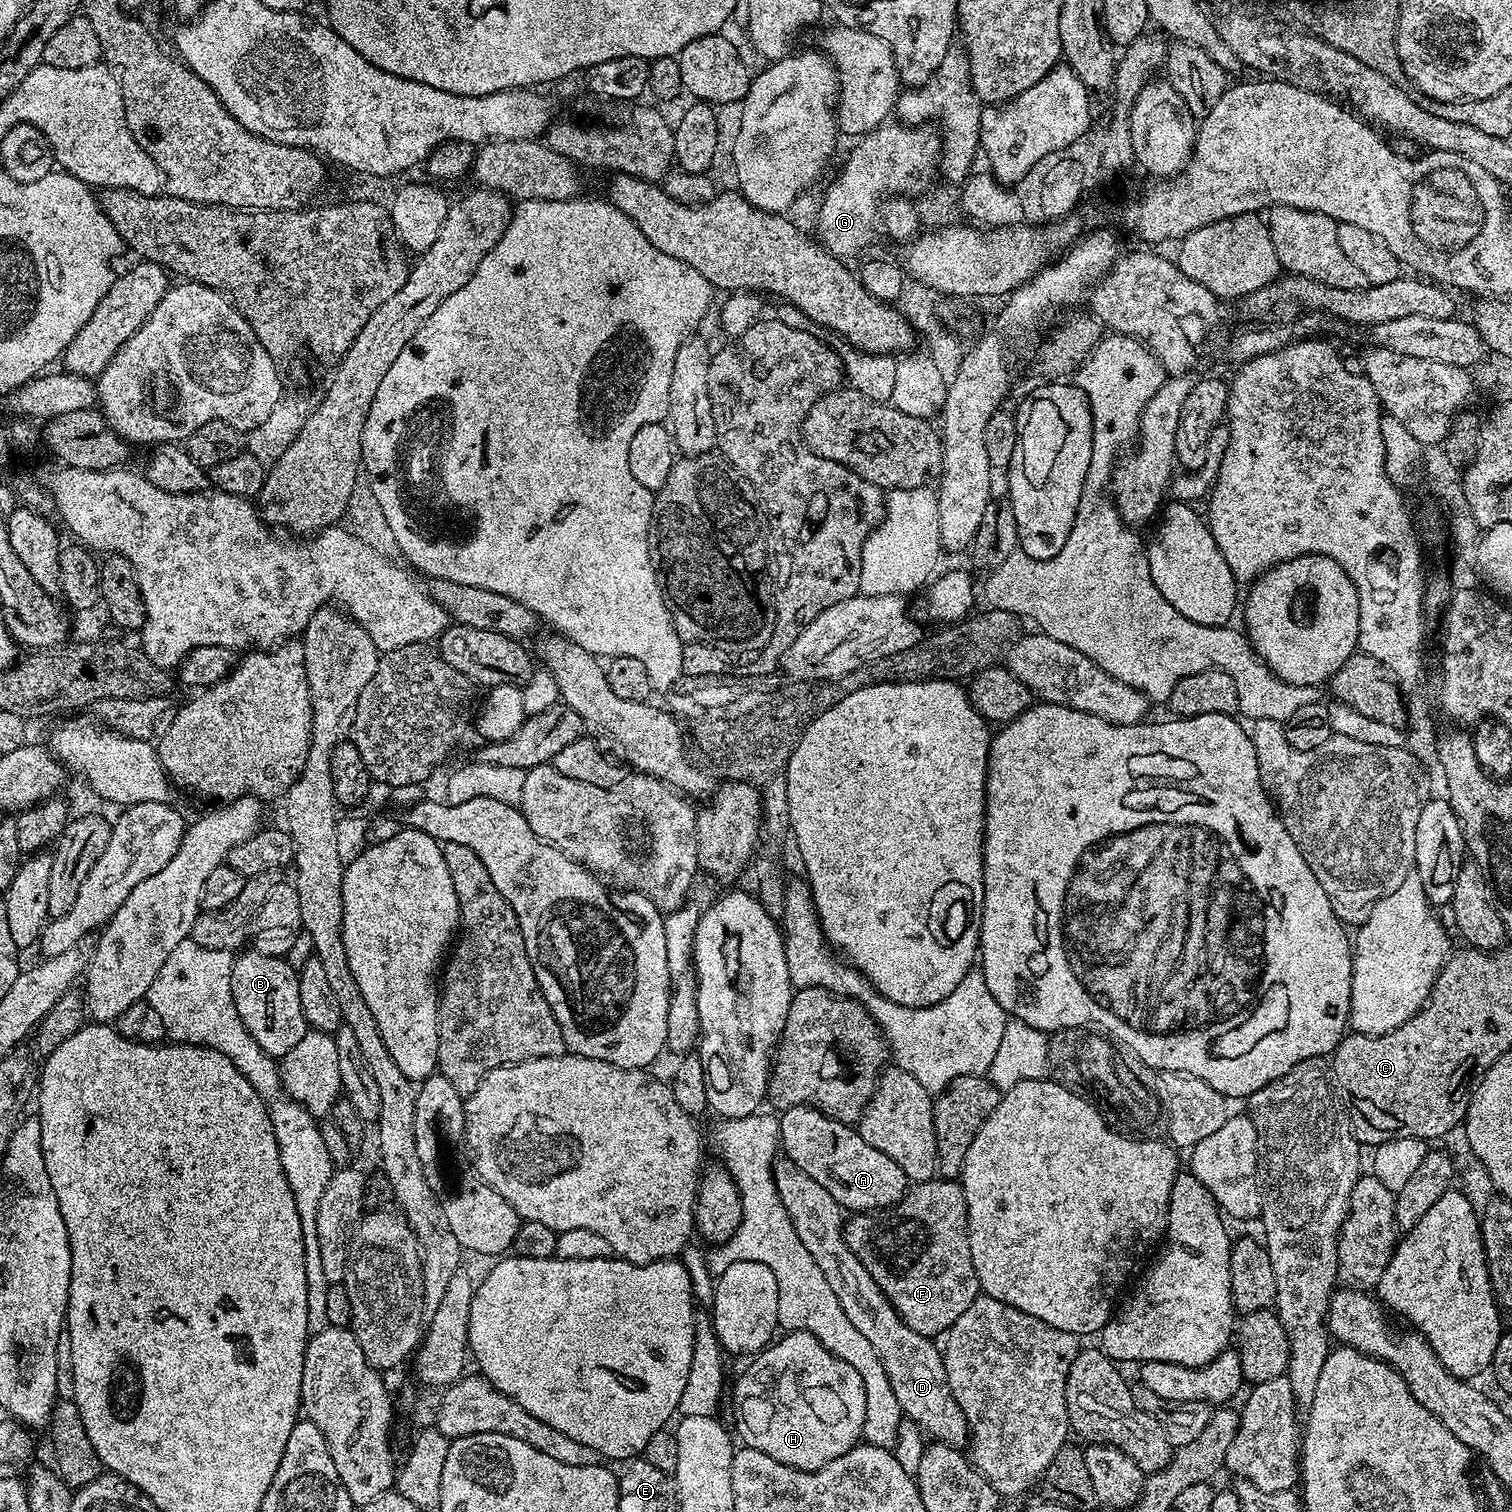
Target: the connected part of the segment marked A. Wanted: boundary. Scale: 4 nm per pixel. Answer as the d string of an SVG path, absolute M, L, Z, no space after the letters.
M796 1104L793 1108L785 1108L779 1113L780 1122L780 1148L783 1155L791 1160L798 1170L810 1174L814 1182L819 1182L825 1190L830 1190L830 1198L840 1203L841 1208L852 1214L867 1214L877 1210L888 1210L896 1205L904 1193L909 1191L910 1181L902 1169L882 1154L882 1150L874 1150L866 1138L853 1125L843 1124L818 1110L808 1108L804 1104Z

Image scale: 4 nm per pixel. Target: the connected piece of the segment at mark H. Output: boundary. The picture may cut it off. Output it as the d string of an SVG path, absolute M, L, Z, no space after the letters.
M785 1331L783 1335L784 1337L781 1340L774 1341L765 1352L758 1353L745 1366L744 1373L737 1378L736 1389L732 1392L732 1408L736 1411L736 1428L734 1427L734 1432L739 1439L740 1436L744 1439L741 1441L747 1447L762 1450L762 1454L770 1454L770 1458L774 1458L774 1462L782 1462L786 1466L794 1466L798 1470L813 1472L819 1468L825 1468L827 1464L834 1462L834 1458L842 1458L842 1454L846 1454L850 1449L861 1443L864 1419L866 1418L866 1388L862 1378L854 1370L854 1366L850 1366L848 1362L842 1362L842 1358L838 1358L833 1352L826 1350L826 1346L822 1346L822 1342L818 1342L818 1338L814 1338L814 1334Z

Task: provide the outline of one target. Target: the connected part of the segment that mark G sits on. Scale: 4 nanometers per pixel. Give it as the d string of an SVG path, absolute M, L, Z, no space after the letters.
M885 122L853 143L856 145L853 146L840 177L829 186L828 193L820 204L820 217L816 220L816 228L820 231L819 243L829 252L841 258L858 255L872 236L872 223L875 220L877 223L878 209L885 198L897 194L919 194L933 183L938 172L941 137L930 129L928 126Z

